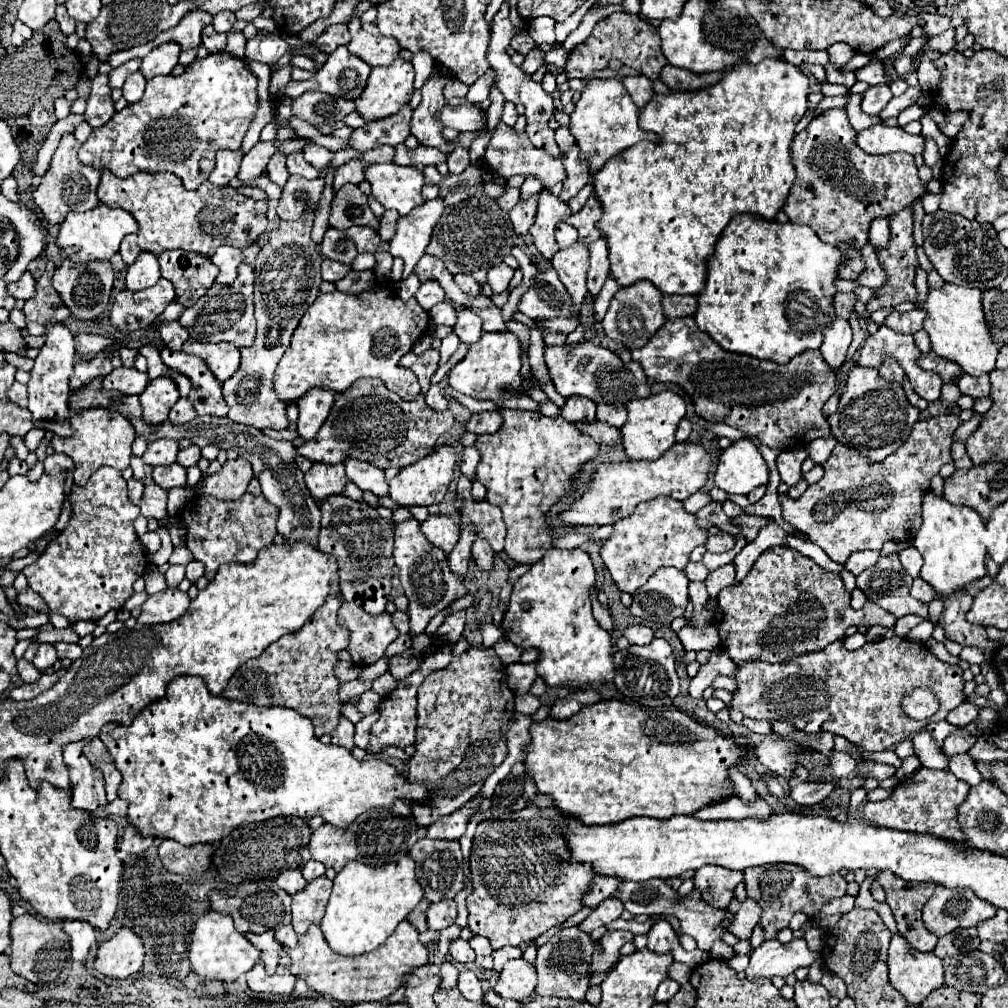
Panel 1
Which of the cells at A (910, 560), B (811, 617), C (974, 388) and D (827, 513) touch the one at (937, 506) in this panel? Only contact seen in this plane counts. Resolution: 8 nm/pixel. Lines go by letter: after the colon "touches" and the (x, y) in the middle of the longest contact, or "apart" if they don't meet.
A: touches (921, 556)
B: apart
C: apart
D: touches (921, 514)

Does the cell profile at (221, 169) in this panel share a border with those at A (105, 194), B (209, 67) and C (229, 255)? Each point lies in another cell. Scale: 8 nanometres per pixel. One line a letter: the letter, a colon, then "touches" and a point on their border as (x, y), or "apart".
A: touches (217, 184)
B: touches (215, 158)
C: apart

